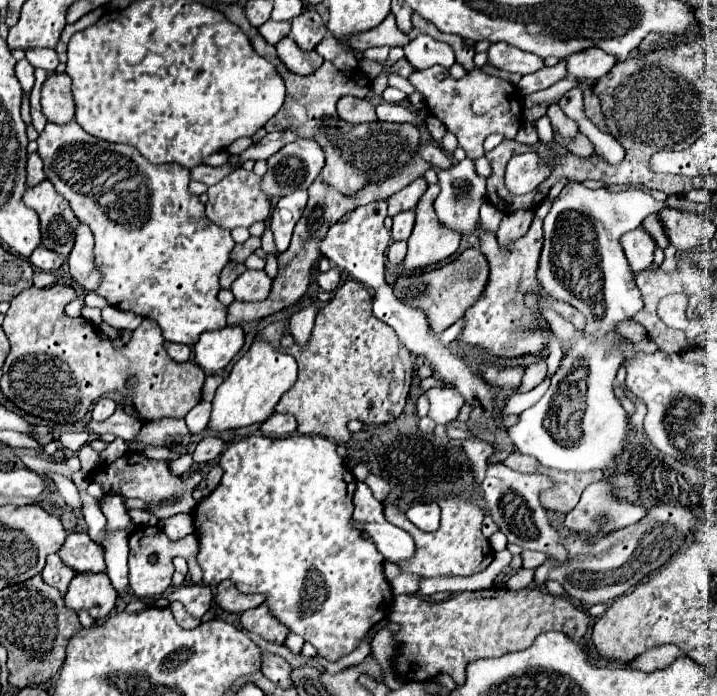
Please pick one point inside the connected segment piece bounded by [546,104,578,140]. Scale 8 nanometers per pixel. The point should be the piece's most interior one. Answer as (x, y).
(566, 127)

